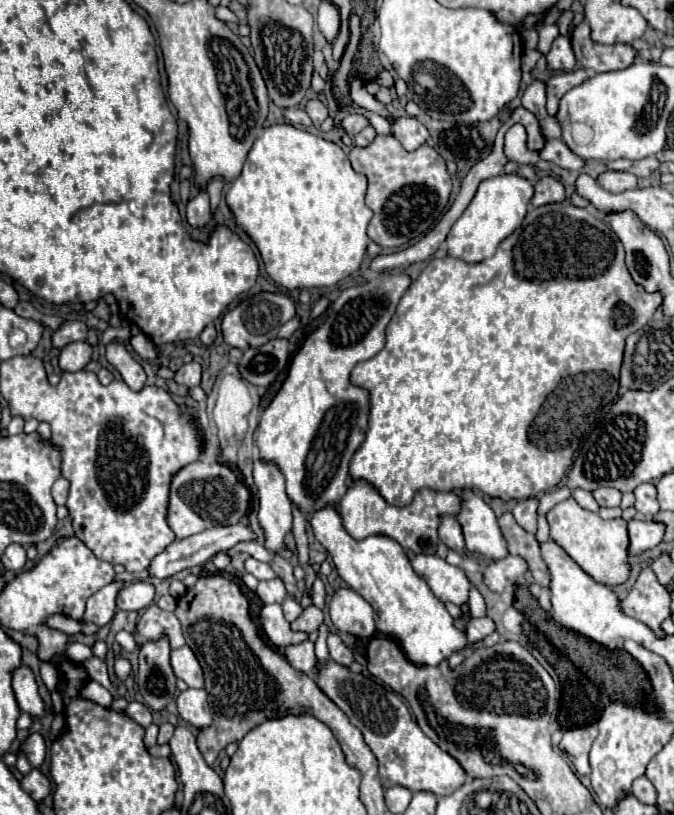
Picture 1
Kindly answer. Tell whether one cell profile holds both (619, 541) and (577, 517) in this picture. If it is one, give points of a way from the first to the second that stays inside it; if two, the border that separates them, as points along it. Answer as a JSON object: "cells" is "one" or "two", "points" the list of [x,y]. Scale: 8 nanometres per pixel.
{"cells":"one","points":[[598,526]]}

